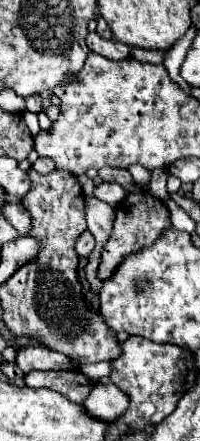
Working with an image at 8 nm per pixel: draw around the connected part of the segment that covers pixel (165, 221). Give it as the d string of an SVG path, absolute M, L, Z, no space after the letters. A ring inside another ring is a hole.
M150 192L144 194L128 194L118 206L116 206L116 220L114 220L114 228L110 234L110 240L106 242L104 250L102 250L102 262L98 268L98 276L100 280L108 280L116 268L122 264L122 260L130 254L134 254L136 250L148 248L152 246L162 232L170 230L172 222L170 222L170 212L164 206L162 200L154 198Z

